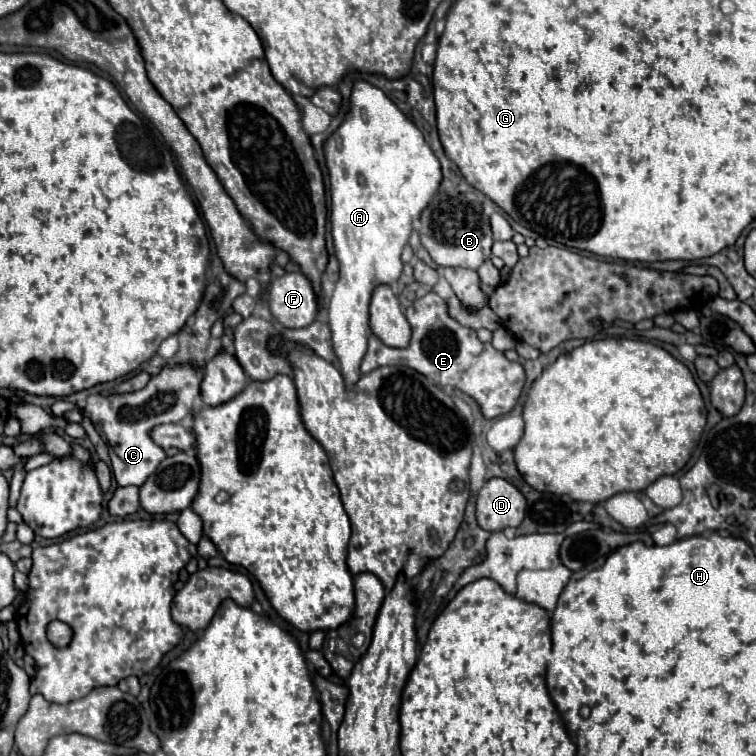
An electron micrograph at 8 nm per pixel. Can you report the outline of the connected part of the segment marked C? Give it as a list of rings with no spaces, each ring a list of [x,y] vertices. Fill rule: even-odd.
[[[164,364],[162,370],[154,374],[142,390],[108,396],[98,392],[86,398],[82,412],[92,420],[94,426],[100,426],[100,432],[108,442],[112,472],[118,486],[142,486],[166,458],[166,452],[152,440],[150,432],[158,424],[176,424],[188,418],[194,412],[196,398],[200,396],[200,382],[202,368],[192,364]]]

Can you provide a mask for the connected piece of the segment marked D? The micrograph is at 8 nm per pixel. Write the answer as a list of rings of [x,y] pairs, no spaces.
[[[490,478],[476,500],[476,520],[488,532],[518,526],[524,520],[526,498],[504,478]]]

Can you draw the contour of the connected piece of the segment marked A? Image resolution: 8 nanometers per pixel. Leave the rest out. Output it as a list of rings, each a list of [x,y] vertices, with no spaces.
[[[356,80],[352,84],[350,108],[344,122],[328,136],[324,142],[324,158],[330,176],[330,224],[332,224],[332,240],[336,258],[340,262],[340,280],[336,282],[334,294],[328,304],[330,314],[330,330],[332,330],[332,346],[340,360],[342,376],[346,378],[346,386],[354,386],[360,378],[360,362],[366,354],[368,346],[368,304],[372,290],[378,284],[392,284],[402,274],[402,248],[406,246],[412,222],[420,218],[422,210],[428,206],[432,196],[438,192],[442,182],[440,162],[426,144],[418,126],[408,120],[408,116],[376,86],[366,80]]]

